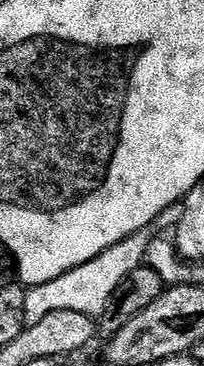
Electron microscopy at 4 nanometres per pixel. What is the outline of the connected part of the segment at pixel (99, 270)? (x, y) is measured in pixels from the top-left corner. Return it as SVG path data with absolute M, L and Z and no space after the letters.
M152 230L137 231L131 237L119 241L119 245L111 245L111 249L99 253L99 257L87 261L87 265L79 265L63 273L63 277L55 277L55 281L47 281L47 285L28 288L25 292L27 301L25 326L36 325L37 322L43 321L43 317L47 317L47 313L55 313L59 309L72 309L75 313L100 317L111 301L111 293L119 289L123 277L127 277L127 273L135 273L135 269L143 266L144 253L153 238L155 235Z

